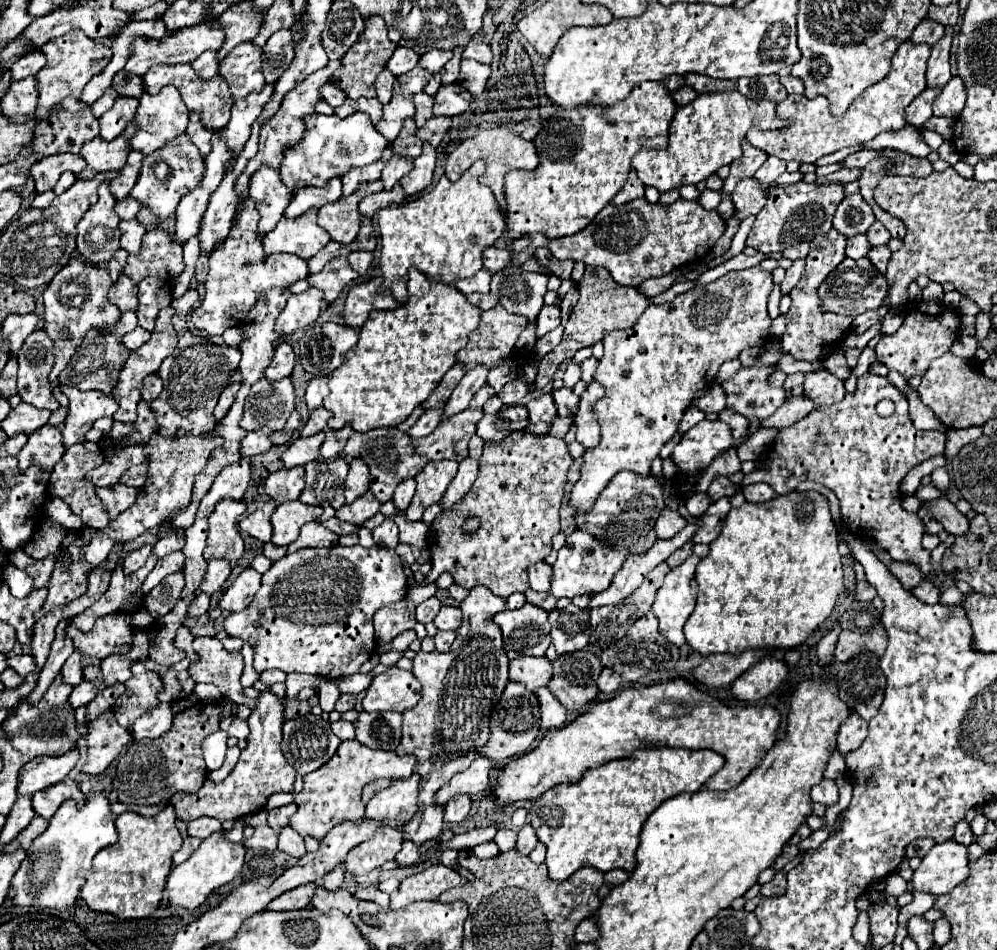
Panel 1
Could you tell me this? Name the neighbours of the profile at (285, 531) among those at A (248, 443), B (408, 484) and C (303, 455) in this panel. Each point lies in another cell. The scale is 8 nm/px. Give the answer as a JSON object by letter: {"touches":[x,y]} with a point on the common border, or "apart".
{"A":"apart","B":"apart","C":"apart"}

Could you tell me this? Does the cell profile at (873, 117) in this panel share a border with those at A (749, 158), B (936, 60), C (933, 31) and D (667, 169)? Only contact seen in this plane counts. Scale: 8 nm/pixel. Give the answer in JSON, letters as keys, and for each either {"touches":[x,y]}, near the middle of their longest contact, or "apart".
{"A":{"touches":[755,147]},"B":{"touches":[927,67]},"C":{"touches":[921,44]},"D":{"touches":[762,129]}}

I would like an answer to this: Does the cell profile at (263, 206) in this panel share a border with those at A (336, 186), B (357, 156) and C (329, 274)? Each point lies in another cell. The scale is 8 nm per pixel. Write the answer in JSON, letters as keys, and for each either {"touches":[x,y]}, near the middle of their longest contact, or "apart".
{"A":{"touches":[289,204]},"B":{"touches":[282,181]},"C":"apart"}

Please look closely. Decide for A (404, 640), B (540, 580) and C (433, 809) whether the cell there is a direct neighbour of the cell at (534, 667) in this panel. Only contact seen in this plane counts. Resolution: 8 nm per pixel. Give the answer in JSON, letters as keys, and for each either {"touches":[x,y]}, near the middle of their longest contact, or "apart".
{"A":"apart","B":"apart","C":{"touches":[508,671]}}

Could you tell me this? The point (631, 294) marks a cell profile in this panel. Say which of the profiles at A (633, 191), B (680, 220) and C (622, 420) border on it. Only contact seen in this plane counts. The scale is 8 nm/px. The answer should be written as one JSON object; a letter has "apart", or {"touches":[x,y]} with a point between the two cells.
{"A":"apart","B":{"touches":[612,276]},"C":{"touches":[627,327]}}

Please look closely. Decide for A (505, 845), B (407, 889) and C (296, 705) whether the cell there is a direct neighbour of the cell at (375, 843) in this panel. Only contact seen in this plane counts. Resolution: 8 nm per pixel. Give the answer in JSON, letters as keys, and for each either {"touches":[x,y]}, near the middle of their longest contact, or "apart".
{"A":"apart","B":"apart","C":"apart"}

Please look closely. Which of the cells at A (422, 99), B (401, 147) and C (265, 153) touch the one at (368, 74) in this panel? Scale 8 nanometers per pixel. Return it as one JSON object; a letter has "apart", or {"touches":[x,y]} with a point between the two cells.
{"A":"apart","B":"apart","C":{"touches":[334,71]}}

